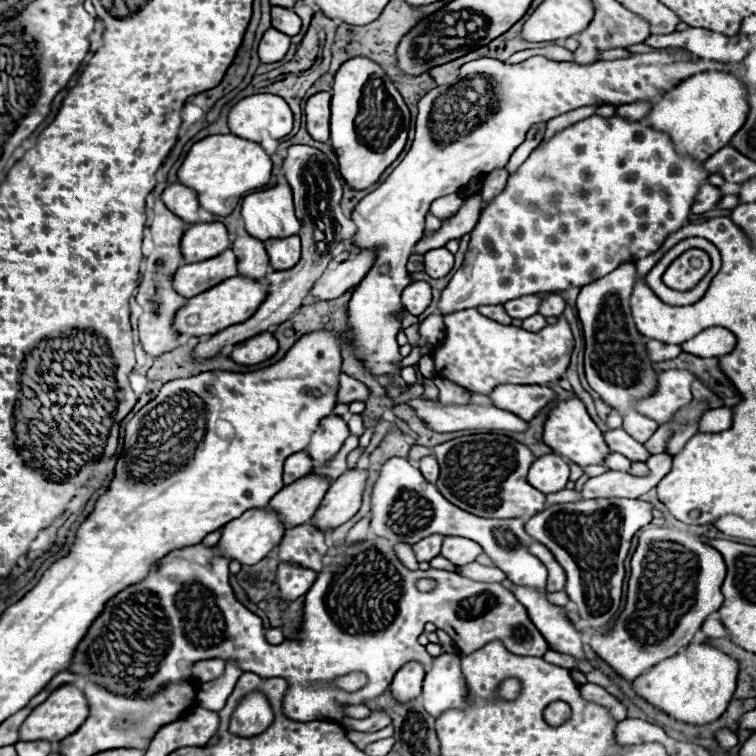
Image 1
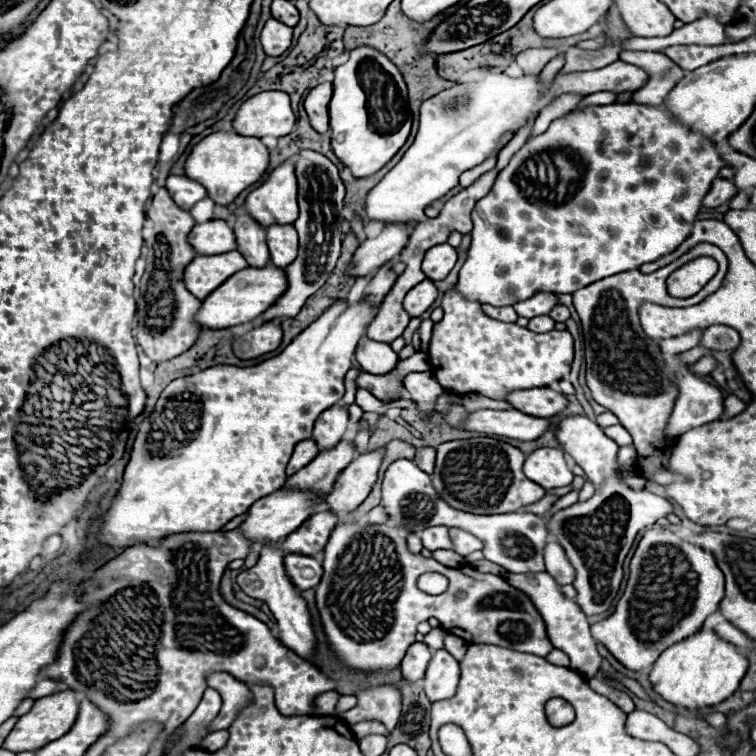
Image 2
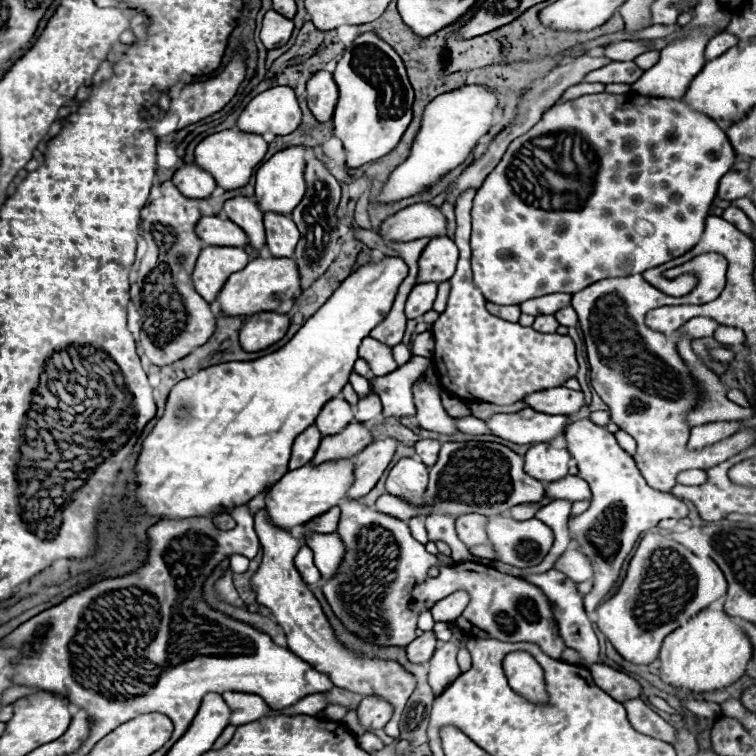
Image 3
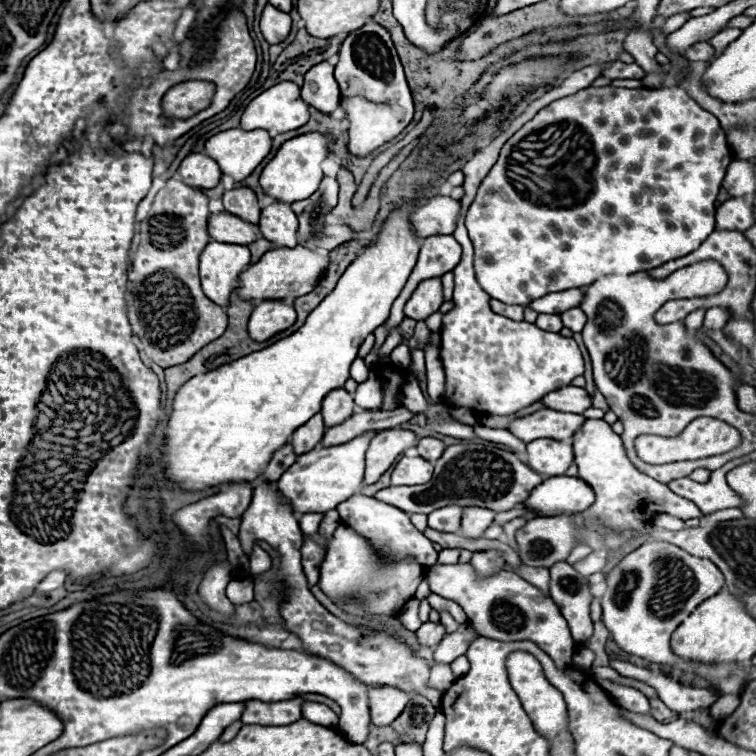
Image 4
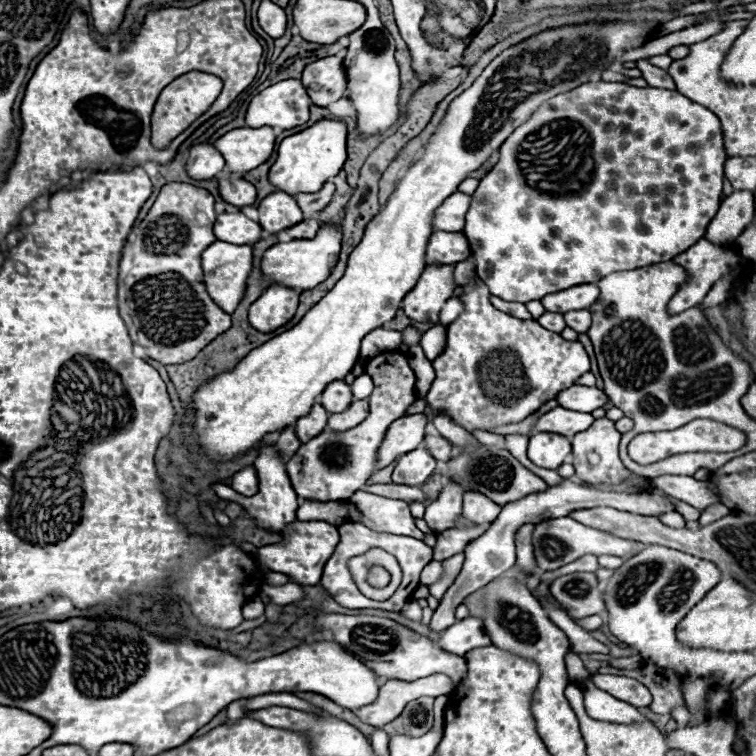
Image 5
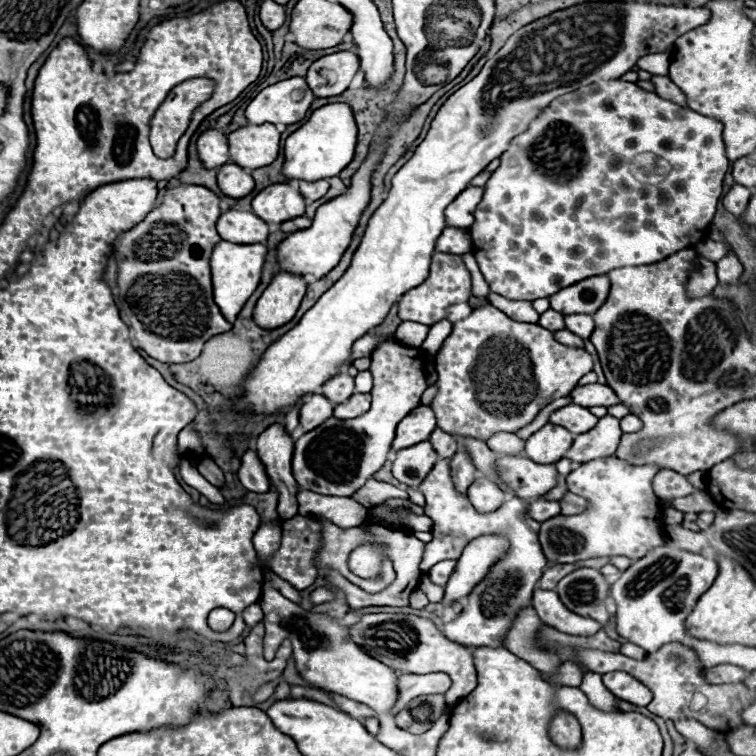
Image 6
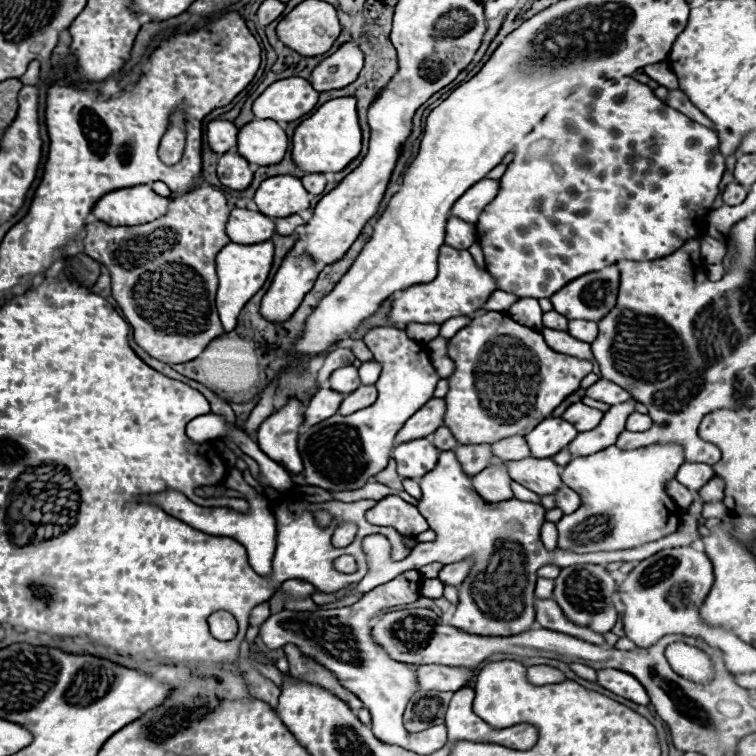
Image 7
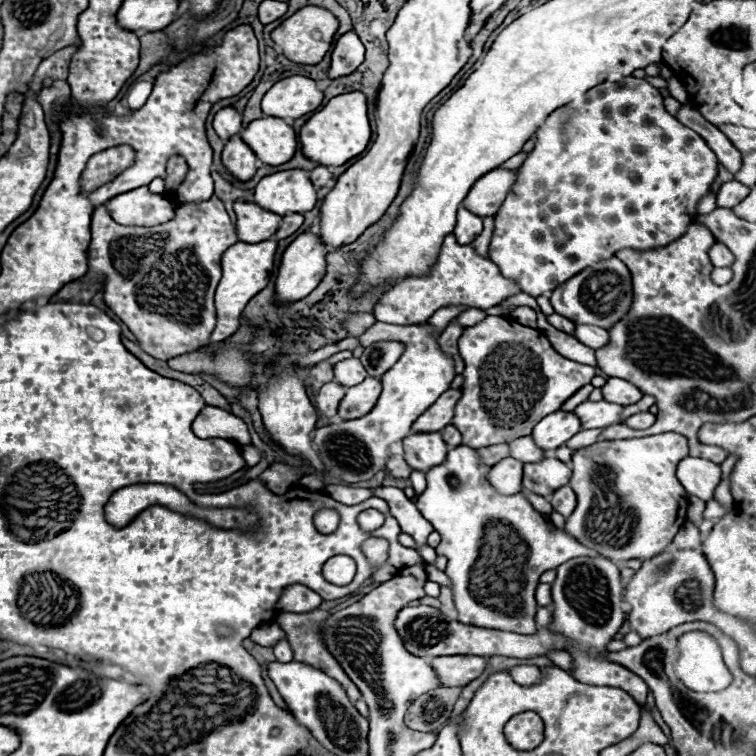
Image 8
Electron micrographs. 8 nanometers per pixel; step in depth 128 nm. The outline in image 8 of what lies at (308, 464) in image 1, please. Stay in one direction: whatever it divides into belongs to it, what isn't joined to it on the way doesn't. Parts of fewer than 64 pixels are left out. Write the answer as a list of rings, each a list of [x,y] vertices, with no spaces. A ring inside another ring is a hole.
[[[328,382],[320,388],[318,392],[318,398],[316,398],[316,404],[318,404],[318,410],[326,416],[326,418],[332,418],[338,410],[338,404],[340,400],[344,398],[344,392],[346,388],[340,386],[338,382]]]

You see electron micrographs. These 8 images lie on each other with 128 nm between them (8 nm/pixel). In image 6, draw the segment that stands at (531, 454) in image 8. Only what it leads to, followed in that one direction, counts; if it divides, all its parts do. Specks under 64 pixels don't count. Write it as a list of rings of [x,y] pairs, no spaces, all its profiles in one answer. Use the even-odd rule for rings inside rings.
[[[498,432],[488,440],[490,450],[494,450],[496,454],[512,454],[518,456],[524,450],[524,440],[518,438],[516,434],[510,432]]]

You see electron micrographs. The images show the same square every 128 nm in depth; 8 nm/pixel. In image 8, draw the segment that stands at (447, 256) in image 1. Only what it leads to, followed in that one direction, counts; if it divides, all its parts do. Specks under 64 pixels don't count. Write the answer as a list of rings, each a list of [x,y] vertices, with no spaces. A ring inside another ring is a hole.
[[[464,206],[458,208],[458,222],[454,228],[454,236],[458,238],[460,244],[470,244],[480,232],[482,232],[482,218],[466,210]]]

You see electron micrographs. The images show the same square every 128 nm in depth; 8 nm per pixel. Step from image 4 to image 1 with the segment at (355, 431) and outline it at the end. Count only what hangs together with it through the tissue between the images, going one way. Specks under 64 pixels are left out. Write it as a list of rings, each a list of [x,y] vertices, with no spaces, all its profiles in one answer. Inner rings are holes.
[[[310,472],[306,478],[300,478],[298,482],[284,486],[270,500],[268,506],[280,514],[282,522],[286,522],[286,528],[304,524],[318,510],[330,484],[332,482],[328,478],[324,478],[316,472]]]

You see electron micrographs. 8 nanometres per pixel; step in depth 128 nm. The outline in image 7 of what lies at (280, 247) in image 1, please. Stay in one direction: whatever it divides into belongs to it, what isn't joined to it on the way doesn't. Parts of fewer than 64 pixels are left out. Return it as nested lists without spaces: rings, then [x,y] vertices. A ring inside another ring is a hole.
[[[282,174],[272,176],[260,184],[256,190],[254,202],[258,210],[270,218],[282,218],[290,214],[298,214],[310,206],[310,192],[302,186],[300,178]]]

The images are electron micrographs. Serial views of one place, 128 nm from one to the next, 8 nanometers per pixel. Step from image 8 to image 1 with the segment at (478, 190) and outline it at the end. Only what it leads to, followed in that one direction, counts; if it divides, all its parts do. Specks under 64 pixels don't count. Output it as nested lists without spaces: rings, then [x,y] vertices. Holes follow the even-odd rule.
[[[376,248],[360,250],[356,256],[340,262],[336,268],[332,268],[316,286],[312,288],[310,296],[316,300],[330,300],[342,296],[346,290],[358,286],[364,278],[364,274],[374,266],[376,260]]]

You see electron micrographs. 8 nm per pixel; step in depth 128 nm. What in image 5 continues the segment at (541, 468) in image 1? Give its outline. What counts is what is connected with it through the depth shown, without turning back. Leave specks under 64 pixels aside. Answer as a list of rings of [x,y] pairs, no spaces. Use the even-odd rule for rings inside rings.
[[[540,432],[530,436],[528,458],[540,468],[556,470],[566,460],[570,450],[570,442],[564,436],[554,432]]]

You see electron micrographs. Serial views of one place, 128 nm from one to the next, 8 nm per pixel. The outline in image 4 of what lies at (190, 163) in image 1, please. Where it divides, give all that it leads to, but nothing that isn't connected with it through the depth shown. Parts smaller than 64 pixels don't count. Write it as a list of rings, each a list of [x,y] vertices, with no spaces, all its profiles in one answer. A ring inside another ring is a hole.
[[[240,128],[220,132],[204,146],[204,152],[218,162],[222,174],[232,176],[236,182],[250,176],[270,150],[272,138],[266,130],[246,132]]]

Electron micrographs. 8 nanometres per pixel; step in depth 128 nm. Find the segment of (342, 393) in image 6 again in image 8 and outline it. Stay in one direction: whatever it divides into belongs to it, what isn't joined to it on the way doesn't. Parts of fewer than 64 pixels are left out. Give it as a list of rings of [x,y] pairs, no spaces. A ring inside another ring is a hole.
[[[348,358],[348,360],[334,364],[334,378],[336,378],[336,382],[340,382],[346,388],[362,382],[366,376],[368,374],[358,358]]]

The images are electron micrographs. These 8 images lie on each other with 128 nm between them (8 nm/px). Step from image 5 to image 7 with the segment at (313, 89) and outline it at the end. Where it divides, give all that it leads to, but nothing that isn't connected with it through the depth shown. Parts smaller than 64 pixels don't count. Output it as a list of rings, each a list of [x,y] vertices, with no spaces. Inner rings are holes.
[[[346,42],[328,60],[322,60],[314,68],[312,86],[318,92],[344,88],[350,82],[354,82],[354,78],[358,78],[362,66],[364,66],[362,50],[352,42]]]

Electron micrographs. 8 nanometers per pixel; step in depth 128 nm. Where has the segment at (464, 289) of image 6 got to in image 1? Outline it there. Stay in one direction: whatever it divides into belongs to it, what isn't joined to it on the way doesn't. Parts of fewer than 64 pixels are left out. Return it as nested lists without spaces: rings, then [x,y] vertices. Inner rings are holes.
[[[414,282],[406,286],[406,290],[402,292],[402,306],[414,316],[422,314],[430,306],[430,302],[432,302],[432,288],[426,282]]]

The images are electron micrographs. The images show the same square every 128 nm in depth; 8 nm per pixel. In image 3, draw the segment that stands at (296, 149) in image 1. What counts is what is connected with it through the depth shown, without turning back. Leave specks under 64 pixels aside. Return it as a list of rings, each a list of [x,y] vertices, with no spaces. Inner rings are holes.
[[[312,158],[306,166],[306,196],[302,202],[292,210],[292,220],[296,222],[300,230],[300,242],[296,246],[294,258],[298,258],[298,270],[302,278],[302,290],[306,290],[314,280],[318,280],[328,266],[338,256],[340,244],[338,244],[338,232],[336,232],[336,206],[340,202],[340,184],[338,180],[328,172],[328,168]]]

